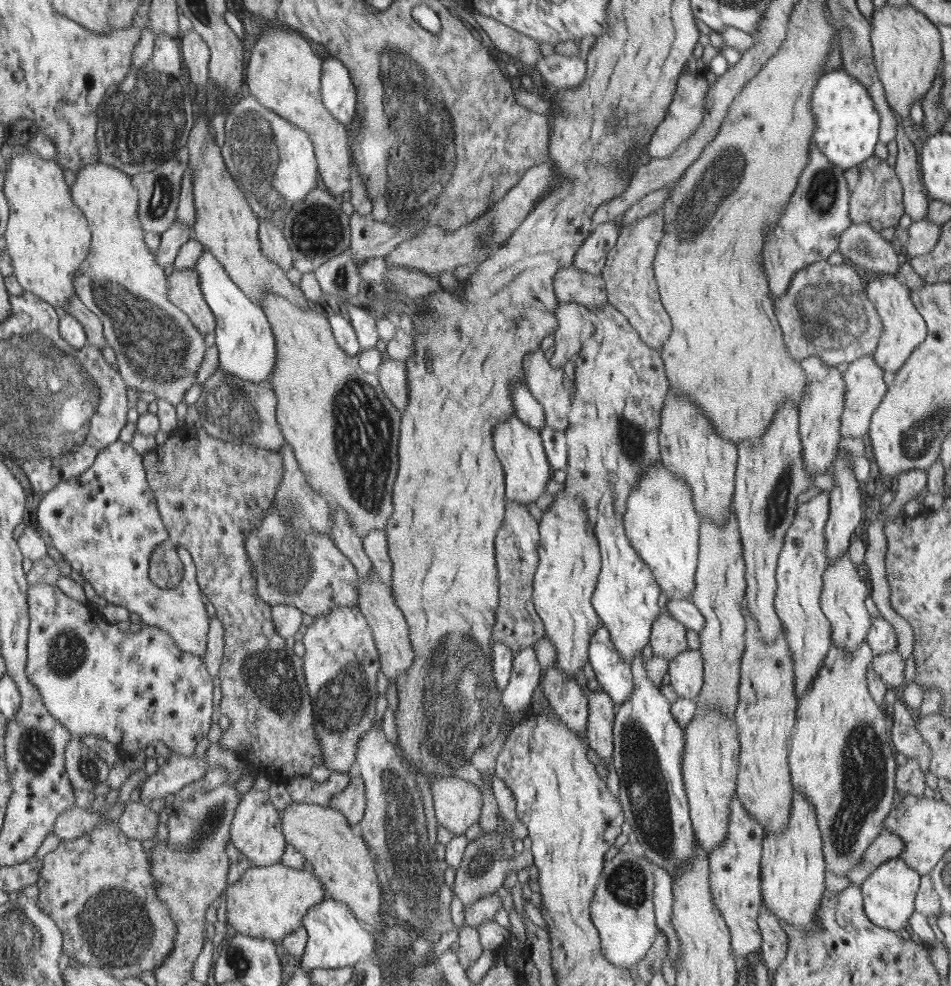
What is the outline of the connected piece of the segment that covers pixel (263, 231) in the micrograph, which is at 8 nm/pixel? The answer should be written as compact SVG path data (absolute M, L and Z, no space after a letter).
M260 217L259 240L263 243L263 253L271 262L282 267L286 274L290 267L294 267L293 254L284 238L283 229L274 219Z

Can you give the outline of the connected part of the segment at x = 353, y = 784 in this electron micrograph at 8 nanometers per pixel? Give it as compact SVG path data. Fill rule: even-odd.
M360 775L352 776L346 788L342 792L334 794L328 804L345 815L352 826L358 824L362 820L366 808L363 778Z

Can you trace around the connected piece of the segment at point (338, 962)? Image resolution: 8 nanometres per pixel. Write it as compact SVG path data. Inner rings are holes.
M325 898L308 910L303 918L302 926L307 932L307 946L300 959L300 966L307 970L354 968L358 962L366 961L376 954L376 933L356 918L354 911L347 903Z

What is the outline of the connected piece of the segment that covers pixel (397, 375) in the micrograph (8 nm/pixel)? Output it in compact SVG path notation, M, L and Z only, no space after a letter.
M387 359L380 363L378 372L383 390L391 402L402 412L410 404L411 386L409 385L409 371L404 361Z

